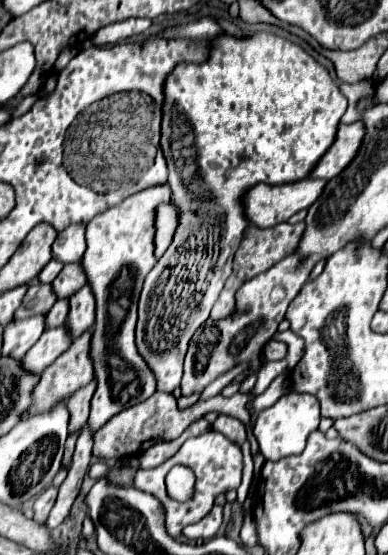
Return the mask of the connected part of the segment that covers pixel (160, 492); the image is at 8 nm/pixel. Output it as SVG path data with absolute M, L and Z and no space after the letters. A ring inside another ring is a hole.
M206 431L200 437L194 437L194 439L184 441L184 445L180 447L180 451L174 457L170 457L168 461L164 461L160 467L154 467L154 469L138 469L136 475L134 475L134 483L132 485L136 489L140 489L140 491L146 491L146 493L154 495L162 503L162 509L166 513L166 533L170 537L178 539L182 535L182 529L186 525L198 523L200 519L204 519L210 513L210 509L214 507L214 499L220 493L228 493L232 489L238 489L240 479L242 479L242 467L244 467L244 463L242 463L242 451L240 451L240 447L236 443L232 443L230 439L226 439L226 435L222 435L222 433ZM174 465L190 467L197 477L194 495L184 503L170 499L170 495L166 493L164 477L168 475L168 471Z

